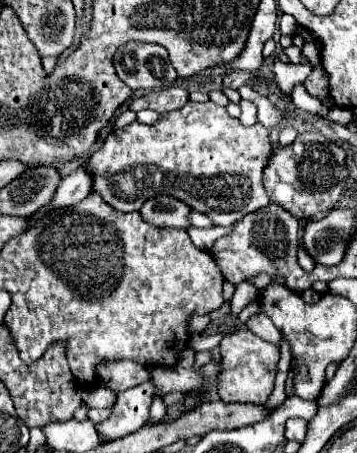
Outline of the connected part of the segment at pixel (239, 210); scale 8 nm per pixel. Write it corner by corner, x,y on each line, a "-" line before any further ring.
212,101
188,103
178,111
162,115
162,119
154,125
132,121
130,125
116,129
114,135
108,135
104,145
92,153
86,165
94,173
94,191
118,211
138,211
150,197
170,195
186,201
190,209
208,215
214,225
232,227
236,221
240,221
240,217
246,217
270,203
262,182
262,169
273,151
269,135
262,123
244,127
238,119
228,115
224,107

